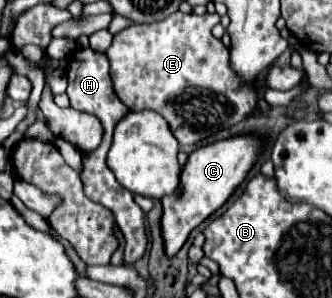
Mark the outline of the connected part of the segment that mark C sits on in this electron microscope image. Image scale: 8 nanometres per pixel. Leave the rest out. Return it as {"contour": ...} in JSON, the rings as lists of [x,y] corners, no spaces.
{"contour":[[[235,136],[229,140],[219,140],[215,144],[197,148],[189,154],[187,164],[179,176],[179,188],[175,194],[163,196],[163,214],[161,214],[161,236],[165,256],[173,258],[179,248],[185,244],[189,232],[197,228],[207,216],[225,204],[231,192],[245,180],[247,172],[255,164],[261,152],[261,140],[255,136]]]}

